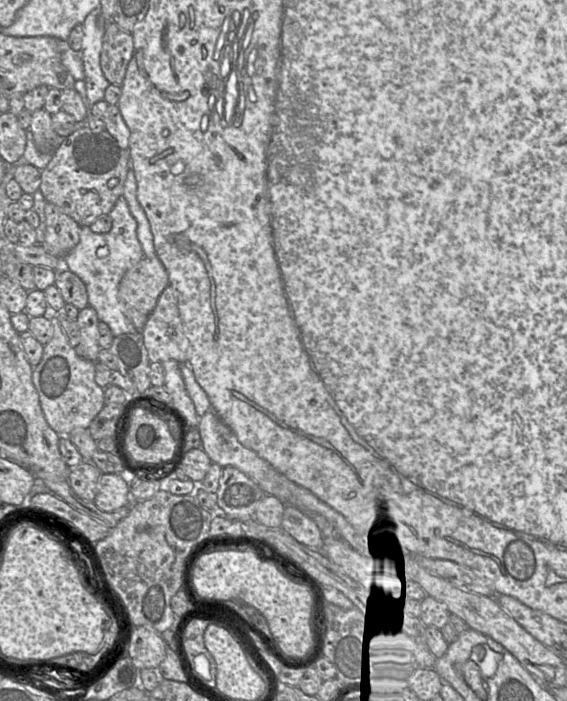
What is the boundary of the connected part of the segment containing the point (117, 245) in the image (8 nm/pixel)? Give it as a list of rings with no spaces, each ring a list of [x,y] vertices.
[[[123,196],[117,200],[109,215],[112,219],[109,232],[95,233],[89,226],[82,226],[77,245],[66,253],[64,259],[65,268],[85,283],[88,305],[96,310],[99,320],[106,323],[116,336],[139,332],[124,312],[119,297],[119,284],[124,274],[143,258],[144,253],[137,235],[136,221]]]

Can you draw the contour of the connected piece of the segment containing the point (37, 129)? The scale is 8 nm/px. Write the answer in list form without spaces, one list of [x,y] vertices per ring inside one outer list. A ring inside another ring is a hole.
[[[40,109],[31,113],[29,131],[33,134],[36,149],[46,155],[53,155],[64,141],[52,126],[52,114]]]

